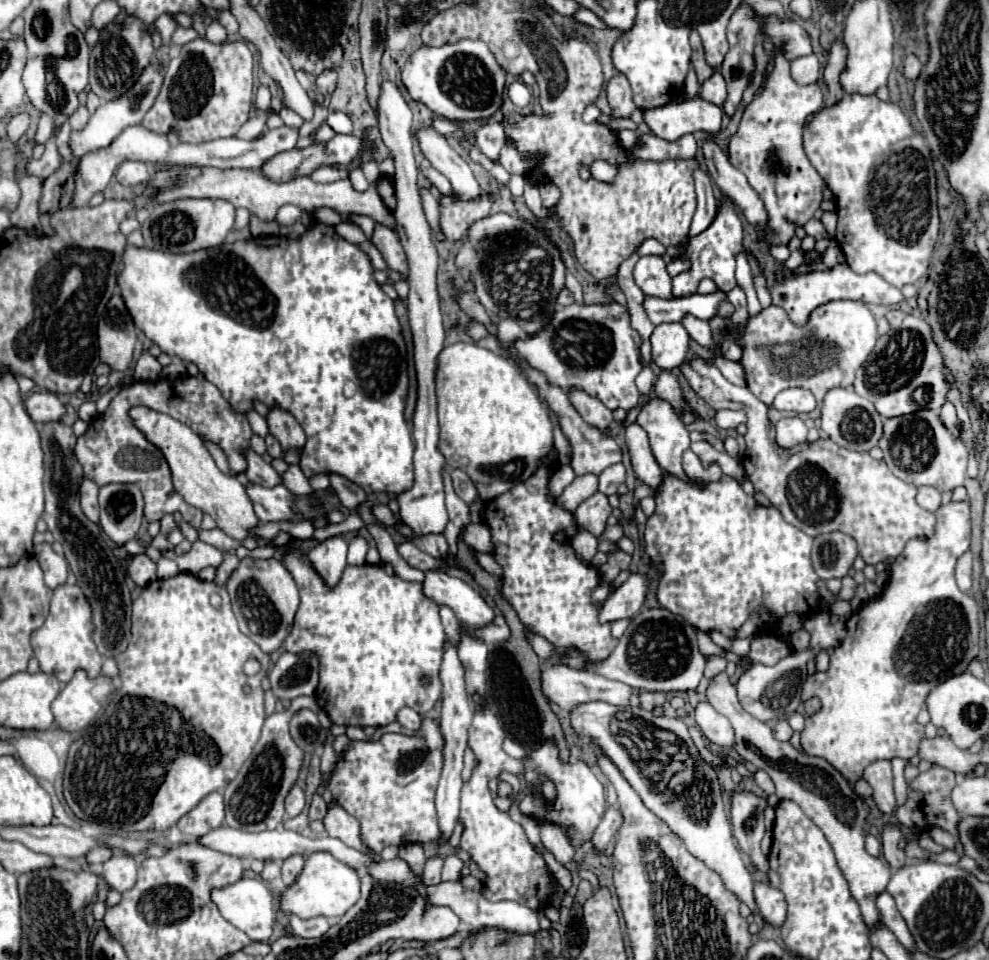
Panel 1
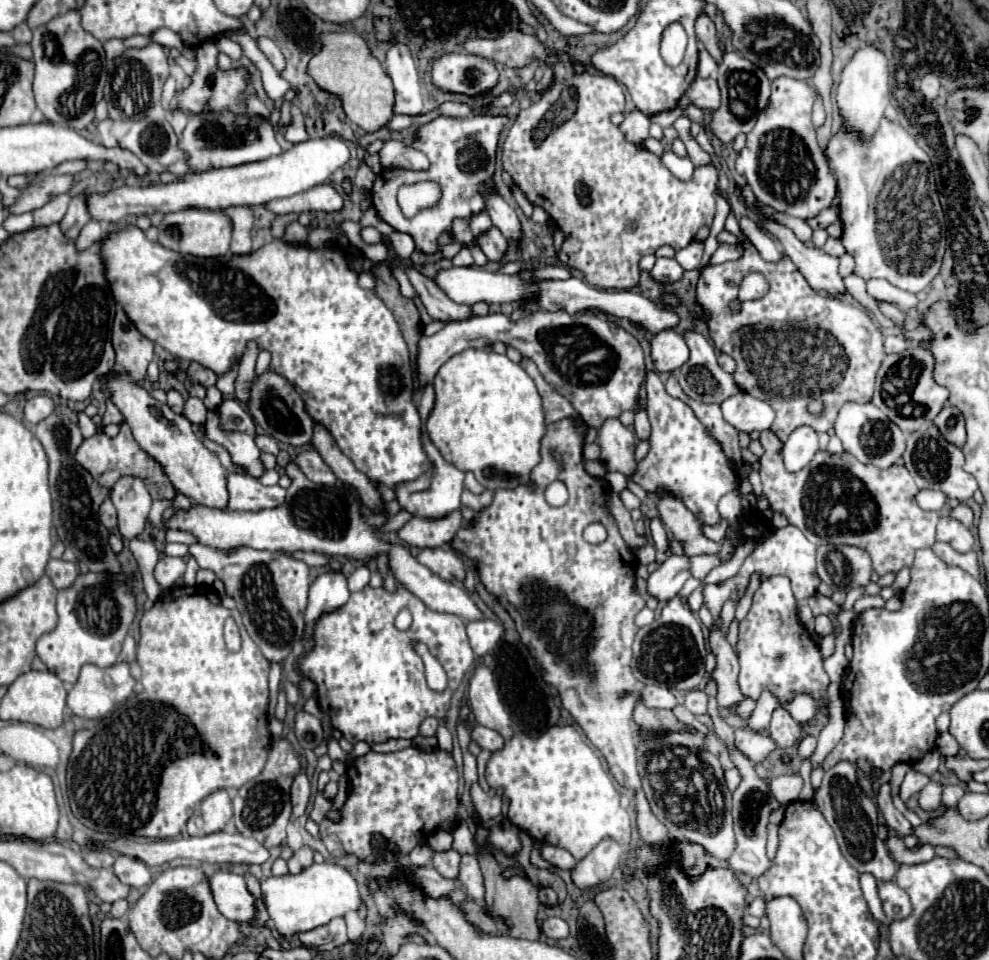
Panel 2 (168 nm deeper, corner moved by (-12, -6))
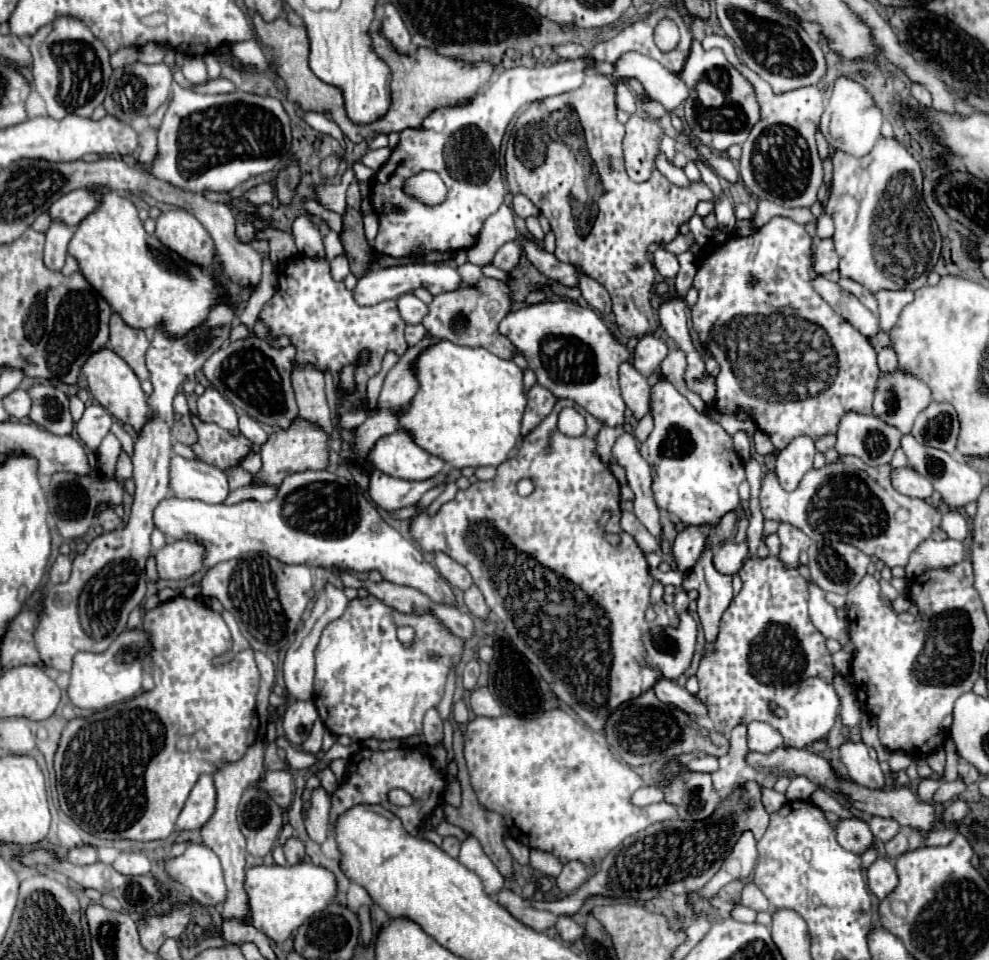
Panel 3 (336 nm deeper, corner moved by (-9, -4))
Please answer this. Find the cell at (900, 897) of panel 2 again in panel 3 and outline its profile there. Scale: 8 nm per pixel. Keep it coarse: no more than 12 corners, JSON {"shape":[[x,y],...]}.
{"shape":[[887,858],[867,868],[867,886],[883,900],[897,886],[895,868]]}

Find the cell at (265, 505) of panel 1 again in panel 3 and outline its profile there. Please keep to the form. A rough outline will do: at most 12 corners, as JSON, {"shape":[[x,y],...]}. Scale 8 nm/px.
{"shape":[[171,458],[177,498],[221,504],[227,476],[201,460]]}

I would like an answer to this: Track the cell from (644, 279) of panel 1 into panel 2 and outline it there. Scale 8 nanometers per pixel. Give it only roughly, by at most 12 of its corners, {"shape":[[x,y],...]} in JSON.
{"shape":[[658,258],[652,280],[664,286],[678,282],[684,270],[674,258]]}

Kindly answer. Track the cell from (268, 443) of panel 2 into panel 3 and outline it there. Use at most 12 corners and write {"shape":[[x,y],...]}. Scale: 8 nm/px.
{"shape":[[239,416],[239,430],[255,446],[265,444],[267,430],[247,416]]}

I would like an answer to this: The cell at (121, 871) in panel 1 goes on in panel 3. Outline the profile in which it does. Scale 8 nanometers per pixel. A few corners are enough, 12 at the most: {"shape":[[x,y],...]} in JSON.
{"shape":[[121,852],[113,868],[127,876],[149,874],[149,858]]}

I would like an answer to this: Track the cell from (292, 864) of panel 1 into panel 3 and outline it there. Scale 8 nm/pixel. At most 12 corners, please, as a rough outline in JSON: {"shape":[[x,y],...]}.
{"shape":[[299,838],[285,842],[285,858],[299,864],[305,858],[305,846]]}

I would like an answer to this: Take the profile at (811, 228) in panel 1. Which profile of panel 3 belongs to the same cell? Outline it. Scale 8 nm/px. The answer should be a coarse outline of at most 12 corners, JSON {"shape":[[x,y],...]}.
{"shape":[[829,238],[815,250],[815,272],[839,268],[839,256]]}

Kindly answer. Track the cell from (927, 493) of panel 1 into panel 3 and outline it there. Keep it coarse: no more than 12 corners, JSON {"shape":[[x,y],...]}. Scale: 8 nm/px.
{"shape":[[909,466],[893,468],[891,482],[901,494],[933,494],[931,482]]}

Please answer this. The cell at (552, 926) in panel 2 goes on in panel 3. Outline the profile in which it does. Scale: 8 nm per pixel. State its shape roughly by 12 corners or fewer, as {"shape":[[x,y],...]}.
{"shape":[[569,916],[557,920],[557,932],[565,942],[575,942],[585,928]]}

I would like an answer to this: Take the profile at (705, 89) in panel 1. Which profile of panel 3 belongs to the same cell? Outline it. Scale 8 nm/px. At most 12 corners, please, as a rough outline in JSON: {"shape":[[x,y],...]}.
{"shape":[[639,52],[621,54],[613,78],[639,80],[669,112],[689,96],[677,74]]}

